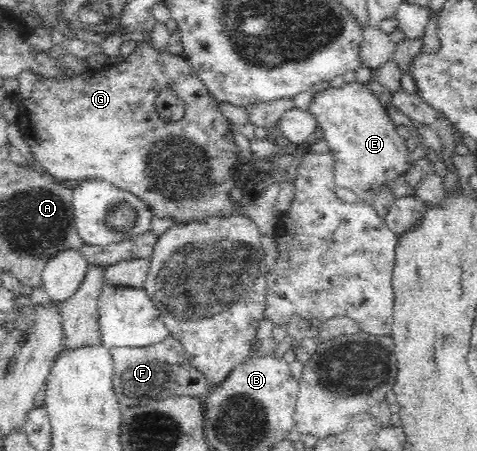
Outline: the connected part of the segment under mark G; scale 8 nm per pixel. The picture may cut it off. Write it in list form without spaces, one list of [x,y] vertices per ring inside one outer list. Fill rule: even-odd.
[[[137,42],[136,49],[130,56],[125,56],[124,62],[114,64],[110,68],[106,67],[104,70],[89,70],[85,74],[91,74],[90,76],[82,74],[72,76],[72,78],[39,78],[33,86],[30,98],[18,103],[17,126],[33,149],[36,161],[40,163],[47,174],[50,172],[56,178],[62,178],[62,180],[106,180],[106,182],[137,196],[152,210],[153,217],[170,218],[170,220],[174,220],[175,225],[206,221],[208,218],[228,218],[228,216],[238,215],[236,206],[239,205],[232,200],[230,192],[236,188],[238,178],[242,176],[240,170],[244,168],[246,161],[240,158],[240,148],[230,134],[231,120],[218,108],[220,106],[218,98],[214,97],[208,87],[196,77],[190,64],[183,57],[175,56],[170,52],[160,53],[154,46],[151,46],[152,44],[153,42]],[[166,87],[172,87],[185,105],[184,116],[176,122],[162,120],[155,109],[155,100],[160,91]]]

